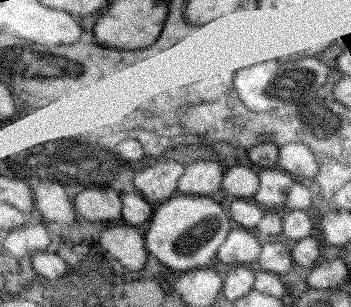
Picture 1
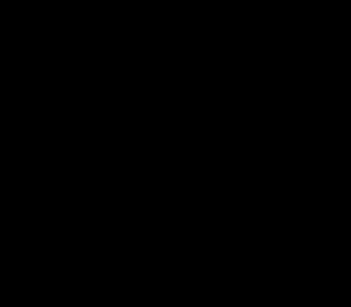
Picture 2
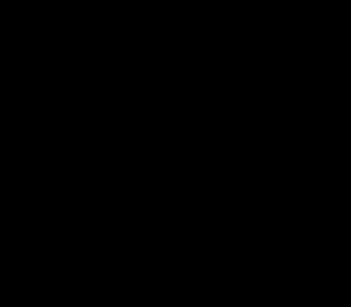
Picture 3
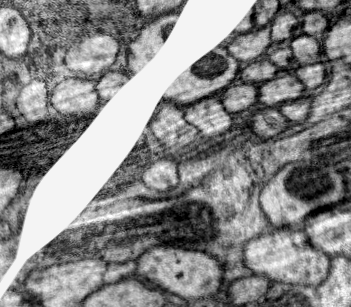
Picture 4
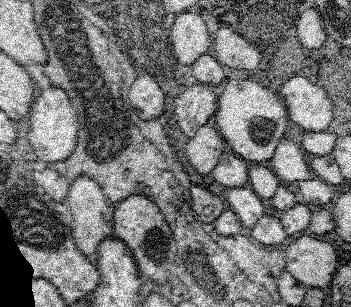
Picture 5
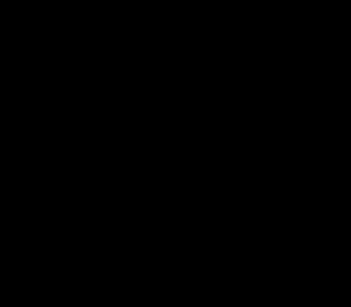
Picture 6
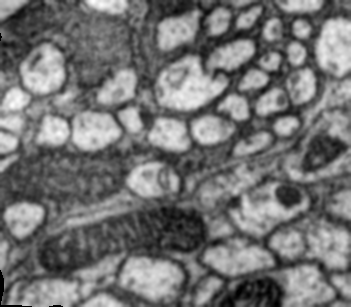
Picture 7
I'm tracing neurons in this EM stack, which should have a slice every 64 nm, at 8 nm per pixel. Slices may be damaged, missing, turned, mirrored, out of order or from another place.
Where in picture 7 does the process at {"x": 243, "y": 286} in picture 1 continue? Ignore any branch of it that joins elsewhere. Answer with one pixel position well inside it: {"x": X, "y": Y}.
{"x": 217, "y": 24}

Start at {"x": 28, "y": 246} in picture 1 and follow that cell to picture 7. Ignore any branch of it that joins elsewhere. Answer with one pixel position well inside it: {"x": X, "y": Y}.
{"x": 16, "y": 99}

